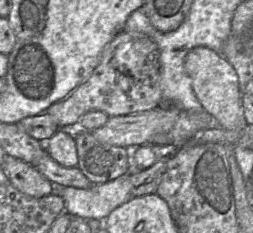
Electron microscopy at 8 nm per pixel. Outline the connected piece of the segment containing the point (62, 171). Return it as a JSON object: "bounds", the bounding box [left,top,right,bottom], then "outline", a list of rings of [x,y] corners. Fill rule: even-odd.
{"bounds":[35,151,93,191],"outline":[[[47,151],[35,168],[53,184],[53,191],[57,187],[70,186],[86,189],[93,185],[77,166],[62,166],[53,160]]]}

